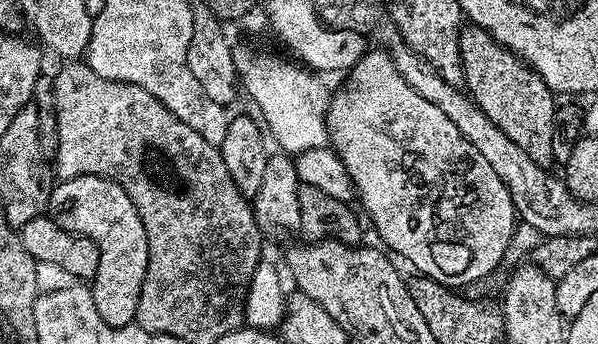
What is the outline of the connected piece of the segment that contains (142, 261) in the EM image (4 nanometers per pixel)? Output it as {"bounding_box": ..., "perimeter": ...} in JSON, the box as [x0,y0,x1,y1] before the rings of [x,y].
{"bounding_box":[47,175,149,327],"perimeter":[[[83,175],[66,181],[58,180],[51,191],[47,213],[55,223],[59,223],[59,227],[89,237],[99,247],[101,252],[99,271],[91,282],[95,311],[99,311],[99,319],[103,319],[103,323],[107,323],[111,327],[134,324],[137,320],[143,279],[147,275],[149,244],[147,243],[147,231],[143,231],[143,219],[139,219],[139,211],[135,211],[135,203],[131,203],[127,191],[123,191],[123,187],[119,187],[116,181],[95,175]]]}

